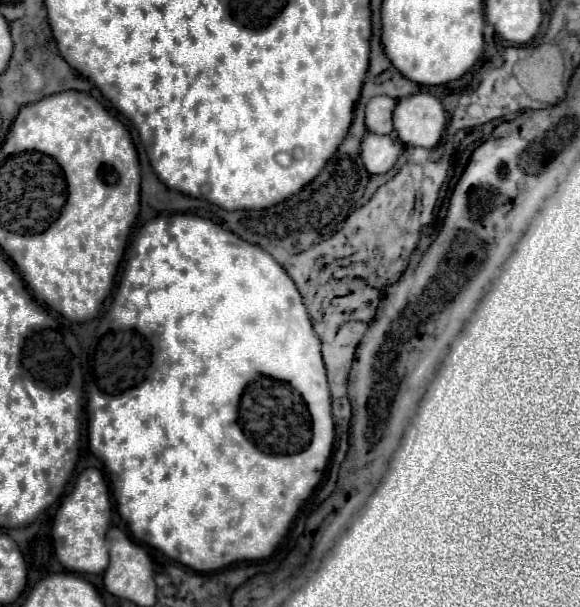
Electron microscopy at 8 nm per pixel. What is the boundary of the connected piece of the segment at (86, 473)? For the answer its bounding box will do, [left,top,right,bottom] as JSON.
[52,467,110,573]

